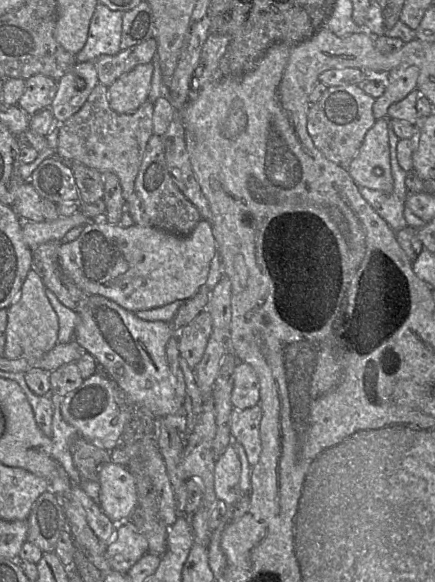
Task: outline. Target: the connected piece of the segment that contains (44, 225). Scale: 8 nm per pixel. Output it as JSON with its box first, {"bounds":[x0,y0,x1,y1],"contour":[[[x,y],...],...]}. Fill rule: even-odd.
{"bounds":[22,211,94,250],"contour":[[[77,211],[71,216],[59,216],[54,221],[23,221],[22,235],[25,243],[34,250],[49,241],[62,241],[65,234],[74,227],[85,226],[94,220]]]}

